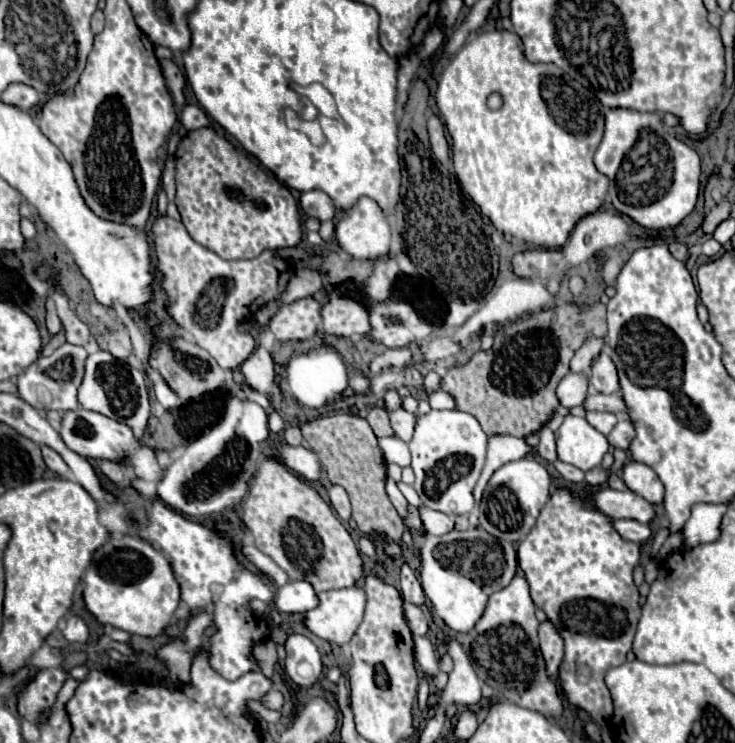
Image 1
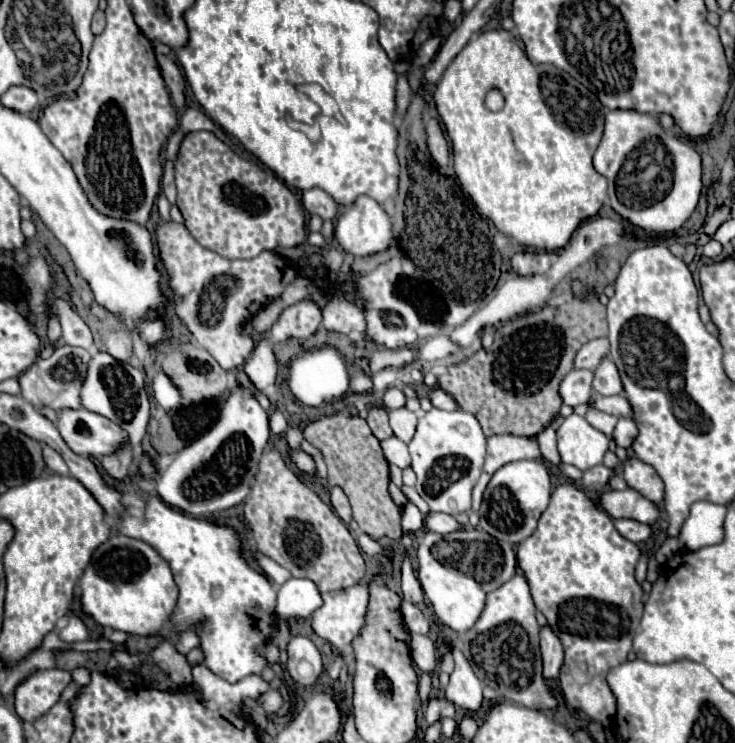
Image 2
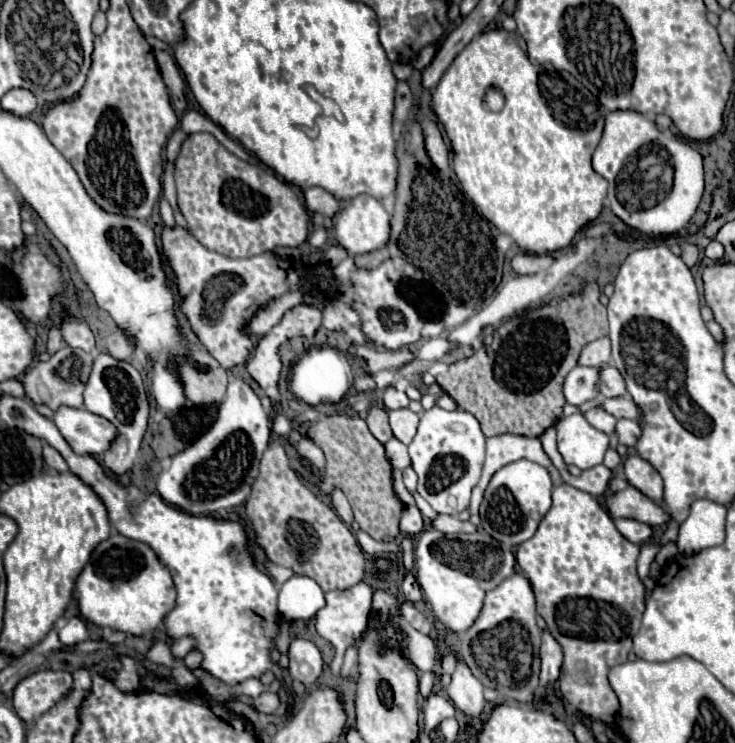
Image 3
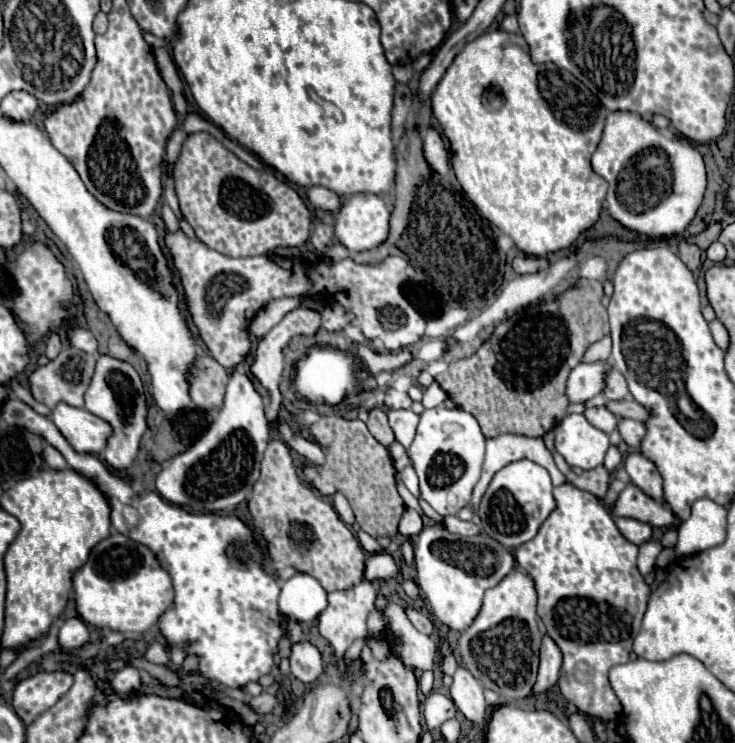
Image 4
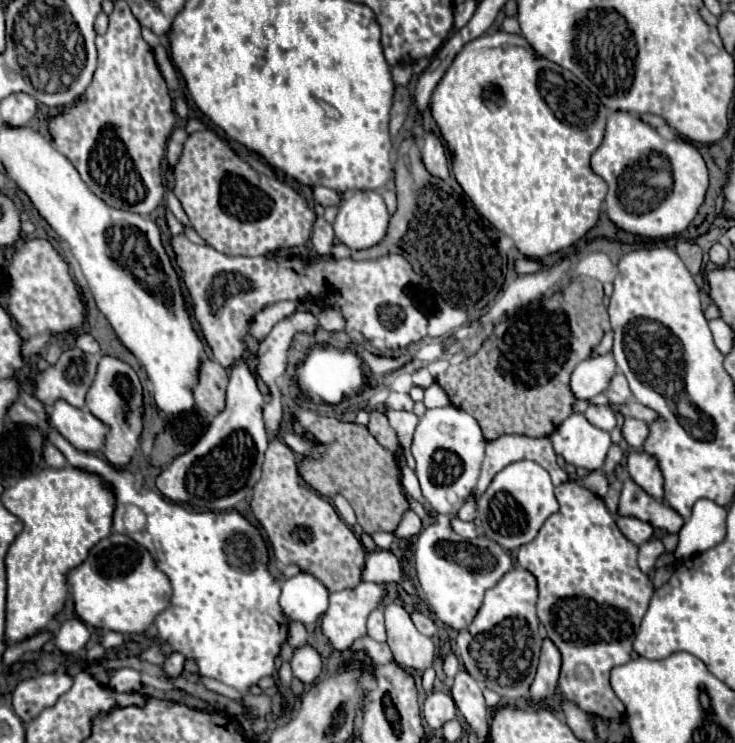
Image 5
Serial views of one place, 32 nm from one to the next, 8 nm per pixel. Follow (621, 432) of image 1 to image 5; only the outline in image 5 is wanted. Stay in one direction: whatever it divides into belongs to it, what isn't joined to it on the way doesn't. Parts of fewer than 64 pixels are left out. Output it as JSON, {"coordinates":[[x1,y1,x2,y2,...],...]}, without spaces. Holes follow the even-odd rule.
{"coordinates":[[626,418,622,422,622,436,624,440,632,446,632,448,642,448,646,436,648,436,648,424,642,420,634,420,634,418]]}

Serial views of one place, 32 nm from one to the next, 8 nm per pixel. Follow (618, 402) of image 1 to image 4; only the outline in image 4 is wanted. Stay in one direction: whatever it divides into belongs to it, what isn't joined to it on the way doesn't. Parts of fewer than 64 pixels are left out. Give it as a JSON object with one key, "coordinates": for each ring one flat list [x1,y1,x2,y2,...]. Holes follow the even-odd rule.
{"coordinates":[[624,398,624,400,608,400,606,408,616,416,616,418,632,418,632,420,646,420,648,418,648,410,640,408,640,404,636,404,636,400,632,398]]}

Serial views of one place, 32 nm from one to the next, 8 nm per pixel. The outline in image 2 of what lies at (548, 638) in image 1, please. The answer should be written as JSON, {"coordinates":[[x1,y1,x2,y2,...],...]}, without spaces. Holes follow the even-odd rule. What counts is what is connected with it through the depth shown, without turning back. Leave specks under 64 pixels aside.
{"coordinates":[[548,624,540,628,540,652,544,660,544,678,548,680,558,678,558,670,564,660,564,650,560,638,552,632]]}

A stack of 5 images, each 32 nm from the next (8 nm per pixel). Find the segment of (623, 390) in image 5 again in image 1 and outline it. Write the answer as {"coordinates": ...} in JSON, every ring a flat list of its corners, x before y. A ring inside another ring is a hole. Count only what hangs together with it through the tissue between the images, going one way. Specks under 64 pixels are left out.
{"coordinates":[[602,350,592,364,592,374,590,374,590,382,594,384,594,388,602,394,614,394,620,392,620,382,616,376,616,368,614,362,610,360,610,356]]}

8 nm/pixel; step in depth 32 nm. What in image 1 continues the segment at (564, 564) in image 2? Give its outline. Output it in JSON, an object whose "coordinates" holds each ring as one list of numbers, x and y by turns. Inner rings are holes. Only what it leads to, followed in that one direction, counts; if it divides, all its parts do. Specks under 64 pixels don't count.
{"coordinates":[[558,488,548,504,536,518,534,528,518,546,518,564,530,584,532,600,542,608,564,638,566,652,558,670,558,678,570,704,586,710,598,724,606,724,612,716,612,698,604,684,604,674,608,668,626,662,626,654,632,648,636,634,636,624,640,620,640,594,634,586,632,572,640,560,640,548,634,542,620,538,612,528,612,522,588,504,580,494,566,488]]}

